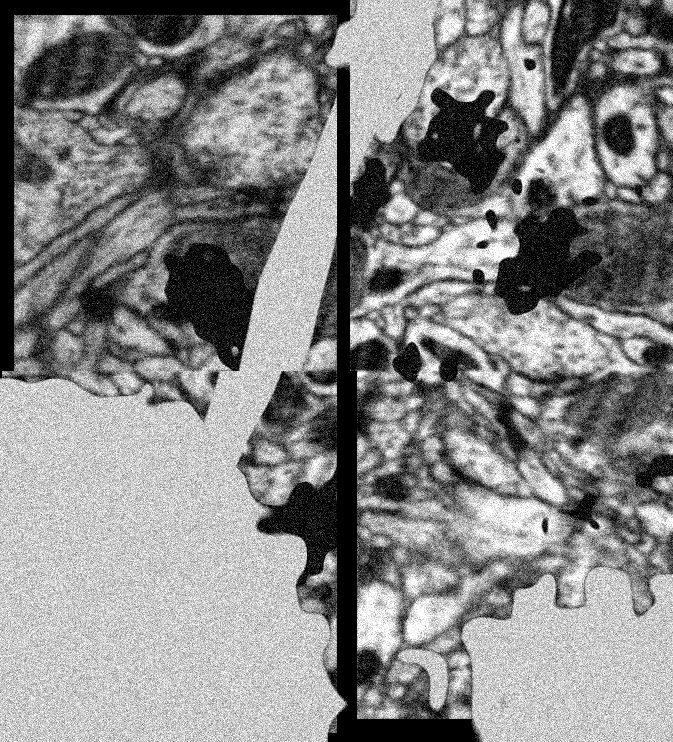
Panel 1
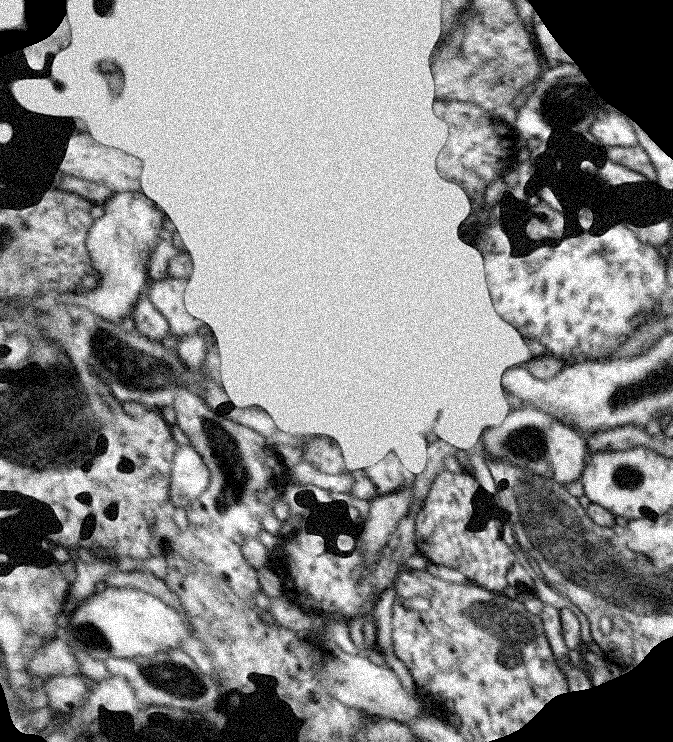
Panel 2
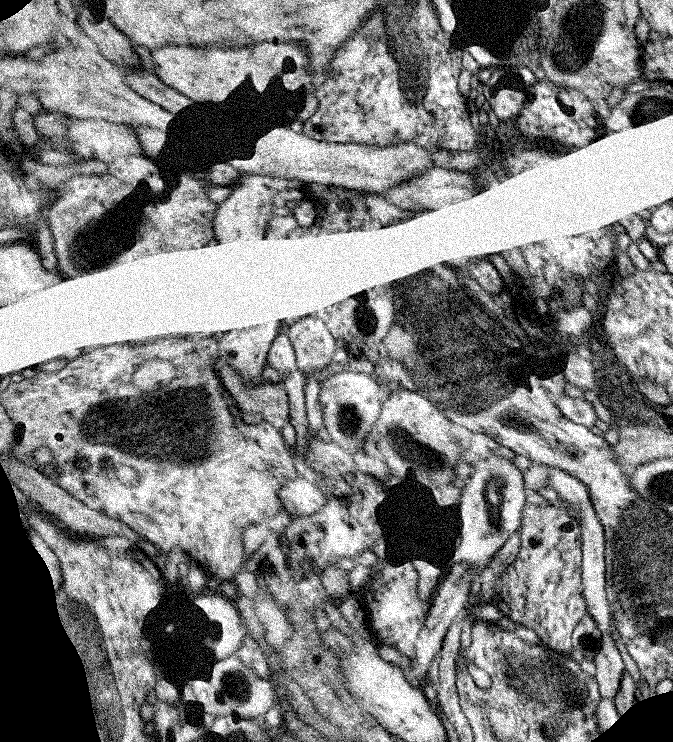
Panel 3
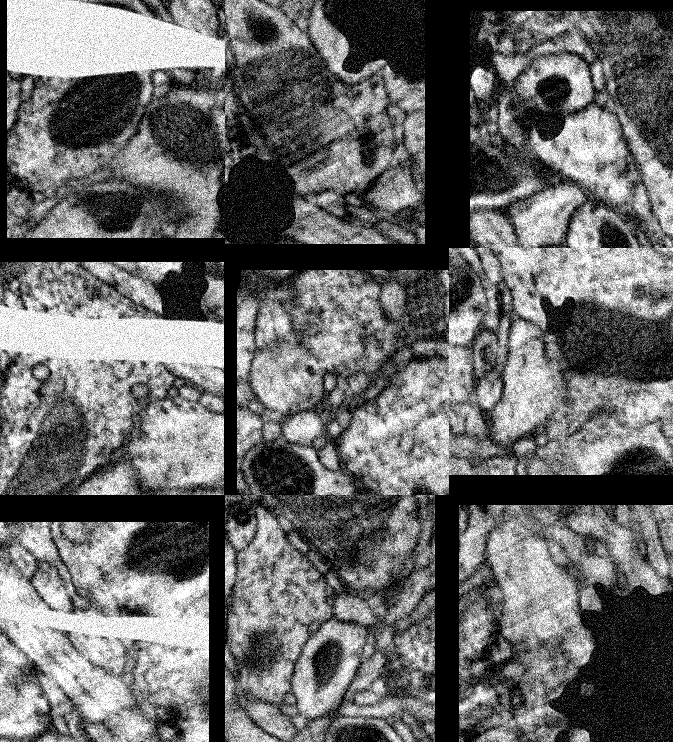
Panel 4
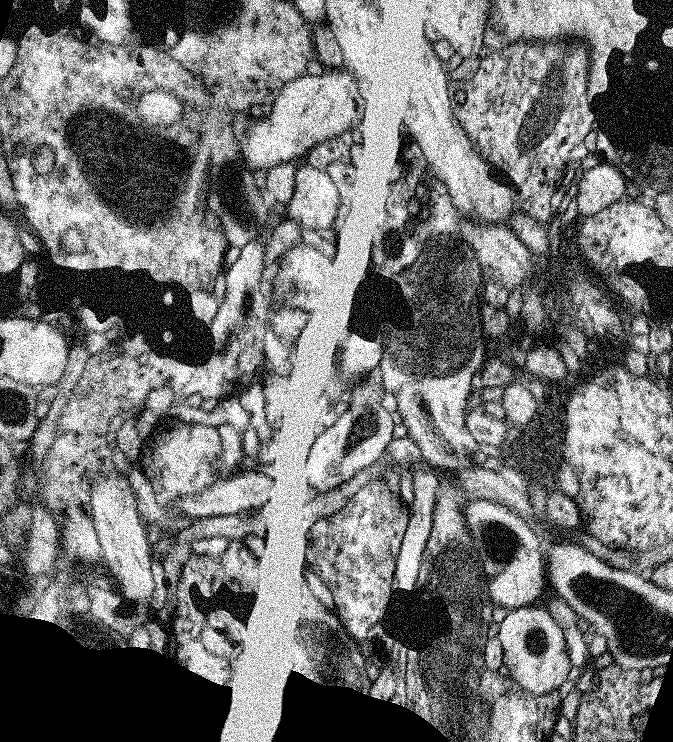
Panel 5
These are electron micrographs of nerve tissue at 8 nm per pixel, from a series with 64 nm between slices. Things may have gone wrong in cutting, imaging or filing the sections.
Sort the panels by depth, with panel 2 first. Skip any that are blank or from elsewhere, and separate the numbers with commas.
2, 5, 3, 1, 4

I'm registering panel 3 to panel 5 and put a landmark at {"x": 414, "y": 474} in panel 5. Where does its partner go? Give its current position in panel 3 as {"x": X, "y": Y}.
{"x": 567, "y": 489}

